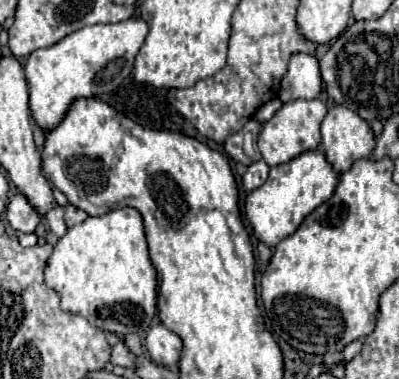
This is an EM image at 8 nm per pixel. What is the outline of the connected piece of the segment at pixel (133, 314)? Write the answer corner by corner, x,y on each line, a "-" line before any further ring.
136,208
112,210
104,216
88,216
82,224
72,226
56,244
44,266
44,282
60,296
60,308
68,314
84,316
92,326
114,334
144,334
156,316
156,270
148,258
142,216

